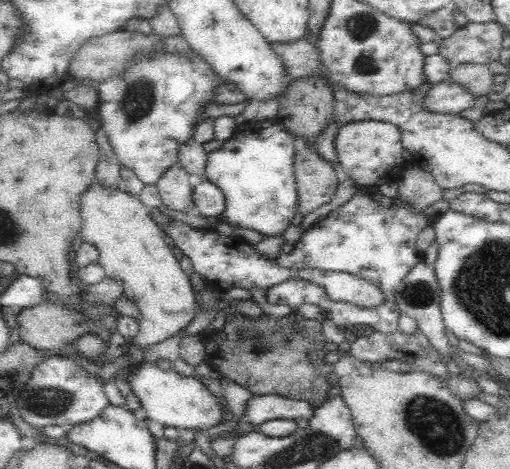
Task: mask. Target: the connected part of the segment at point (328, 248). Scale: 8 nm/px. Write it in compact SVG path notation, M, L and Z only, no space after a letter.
M361 187L344 206L312 224L289 253L270 258L286 268L349 272L380 289L386 300L374 307L374 310L364 308L364 316L354 312L330 314L330 320L343 329L352 324L368 324L376 332L391 333L399 328L398 318L401 312L396 306L396 288L412 270L416 261L422 258L423 252L415 243L417 234L432 226L437 215L430 210L414 214L397 199L398 196L392 199L383 196L377 188Z

